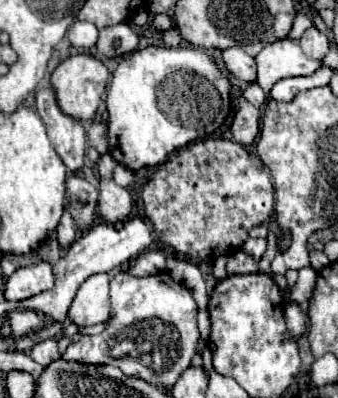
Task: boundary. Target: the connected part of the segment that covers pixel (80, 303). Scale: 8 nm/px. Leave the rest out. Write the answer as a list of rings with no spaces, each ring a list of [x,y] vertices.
[[[106,273],[88,277],[80,285],[68,309],[68,317],[78,327],[98,325],[98,323],[108,321],[110,301],[108,301],[108,275]]]

